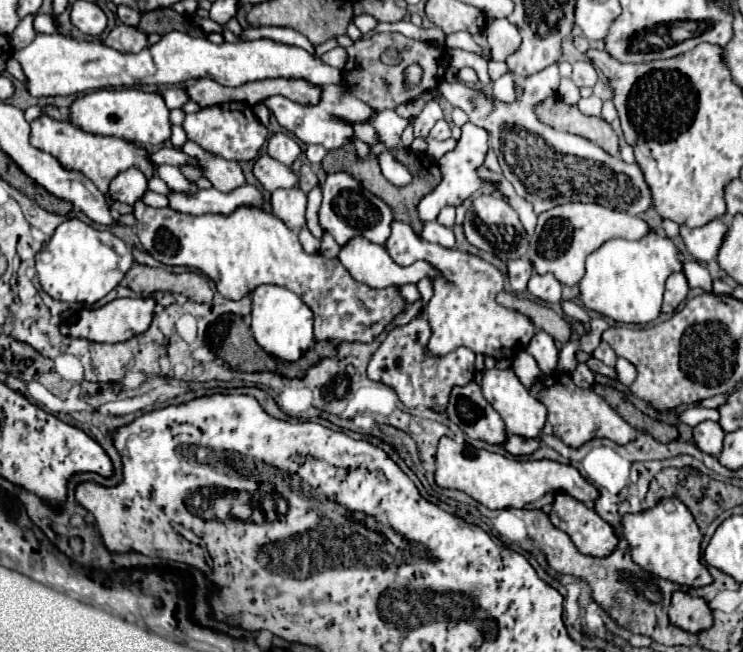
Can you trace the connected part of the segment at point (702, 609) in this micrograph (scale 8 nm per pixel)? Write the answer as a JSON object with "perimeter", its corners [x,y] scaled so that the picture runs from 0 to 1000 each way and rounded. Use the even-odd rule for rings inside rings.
{"perimeter":[[[918,905],[904,911],[904,926],[899,933],[902,954],[923,969],[939,972],[958,960],[958,936],[945,917],[934,917]]]}

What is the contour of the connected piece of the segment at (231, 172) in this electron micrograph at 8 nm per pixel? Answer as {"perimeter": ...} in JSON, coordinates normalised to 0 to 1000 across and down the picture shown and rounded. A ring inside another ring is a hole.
{"perimeter":[[[253,215],[245,230],[256,239],[266,239],[266,245],[272,245],[272,264],[275,270],[285,279],[285,285],[296,294],[312,294],[315,288],[323,288],[331,282],[328,264],[323,258],[320,248],[312,245],[301,245],[296,239],[288,239],[283,233],[275,233],[272,227],[266,227],[266,221],[261,221],[258,215]]]}

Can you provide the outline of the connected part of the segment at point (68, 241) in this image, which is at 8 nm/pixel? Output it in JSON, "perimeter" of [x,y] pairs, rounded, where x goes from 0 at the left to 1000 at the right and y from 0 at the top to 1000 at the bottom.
{"perimeter":[[[97,334],[83,340],[75,350],[70,368],[62,371],[51,387],[48,414],[57,445],[65,448],[73,460],[127,466],[164,433],[178,402],[178,383],[151,356],[129,353],[121,344]]]}

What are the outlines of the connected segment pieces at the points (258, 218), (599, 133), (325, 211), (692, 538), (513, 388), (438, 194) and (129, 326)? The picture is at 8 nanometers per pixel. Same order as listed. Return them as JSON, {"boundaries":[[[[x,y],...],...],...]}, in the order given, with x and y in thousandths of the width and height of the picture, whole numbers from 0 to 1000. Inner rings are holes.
{"boundaries":[[[[194,310],[180,313],[180,331],[186,340],[186,365],[194,377],[194,383],[210,396],[213,402],[223,408],[253,408],[272,414],[277,423],[283,423],[293,448],[310,460],[323,460],[339,445],[345,445],[353,436],[374,436],[396,451],[401,451],[415,472],[420,472],[423,482],[423,521],[452,521],[452,525],[501,525],[538,479],[546,475],[546,460],[538,454],[538,445],[533,439],[522,442],[498,442],[487,433],[479,433],[471,417],[466,417],[455,396],[439,396],[431,387],[412,390],[401,371],[401,356],[390,353],[374,331],[350,322],[350,319],[334,319],[326,316],[315,322],[310,331],[299,328],[275,328],[275,331],[258,331],[245,328],[231,319],[205,319]]],[[[740,147],[724,163],[719,163],[721,178],[727,187],[759,199],[767,206],[778,206],[783,212],[791,212],[802,224],[808,224],[813,233],[832,239],[832,209],[824,199],[818,187],[802,178],[789,178],[778,169],[778,163],[767,163],[754,153],[754,147]]],[[[468,264],[441,267],[433,294],[436,304],[428,325],[431,347],[433,353],[444,356],[455,374],[482,359],[493,362],[495,368],[503,368],[506,374],[520,371],[520,362],[525,362],[525,340],[528,340],[528,325],[522,313],[509,307],[509,301],[503,301],[501,294],[493,294],[493,288],[487,288],[487,282],[482,282],[482,276],[476,276]]],[[[891,764],[880,779],[837,791],[837,825],[845,831],[851,859],[869,877],[910,896],[942,902],[958,893],[953,871],[942,862],[945,819],[929,782],[913,764]]],[[[654,567],[649,577],[649,604],[662,620],[662,626],[676,638],[681,660],[686,666],[697,666],[705,672],[721,672],[729,666],[729,656],[735,650],[735,623],[727,620],[713,601],[703,592],[703,586],[694,580],[692,567]]],[[[627,187],[622,193],[622,209],[616,215],[616,224],[614,230],[603,233],[600,239],[595,239],[590,245],[590,255],[592,255],[592,264],[595,264],[595,279],[587,285],[584,294],[579,294],[579,301],[571,301],[563,313],[563,334],[565,340],[581,340],[587,337],[590,325],[600,316],[600,313],[622,313],[627,304],[633,304],[649,282],[649,276],[643,273],[641,267],[641,258],[651,248],[651,239],[654,239],[654,230],[657,230],[657,202],[646,193],[638,193],[635,187]]],[[[205,454],[199,457],[162,457],[162,460],[151,460],[148,466],[137,469],[137,472],[94,472],[89,479],[83,479],[83,497],[81,497],[81,509],[86,515],[100,515],[100,518],[116,518],[124,525],[145,525],[145,528],[156,528],[156,525],[170,525],[183,512],[191,512],[194,506],[199,506],[205,485],[207,485],[207,469],[210,460]]]]}

